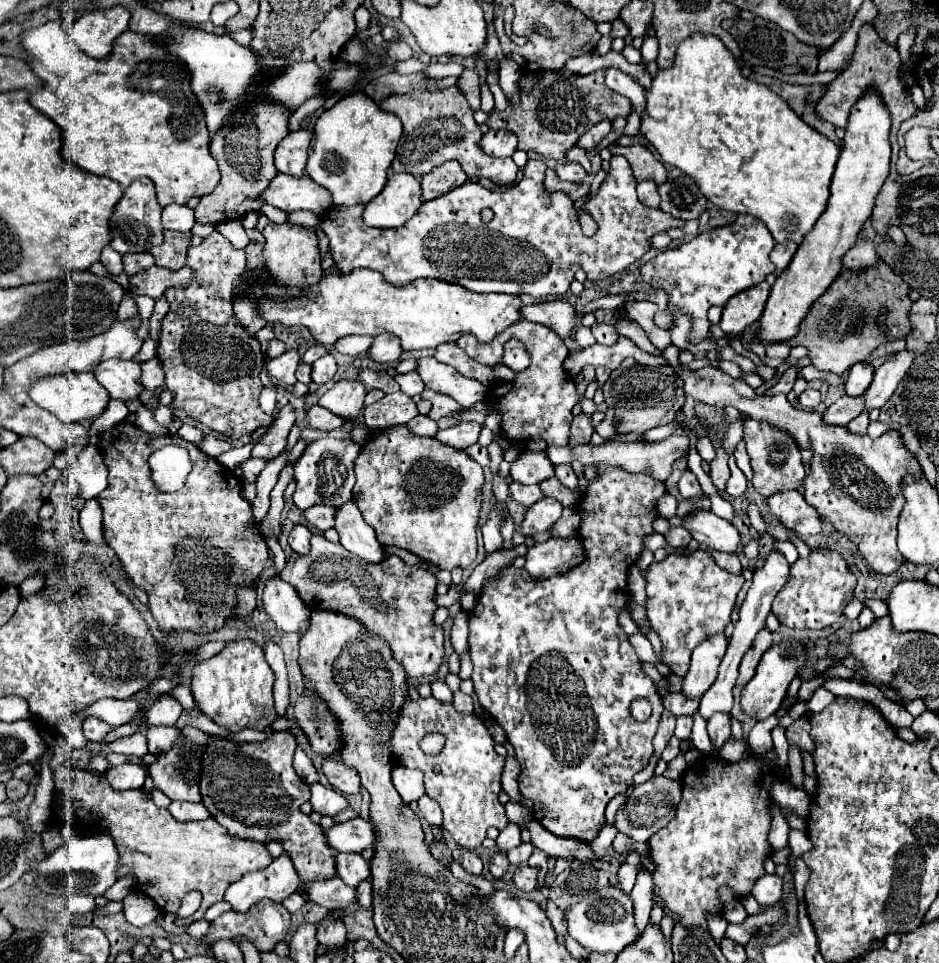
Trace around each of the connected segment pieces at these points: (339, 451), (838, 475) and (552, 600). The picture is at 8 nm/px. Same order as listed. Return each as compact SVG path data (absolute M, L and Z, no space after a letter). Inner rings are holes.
M322 438L306 446L302 458L296 462L294 478L296 478L296 492L292 494L294 504L304 512L316 504L330 504L330 506L344 506L352 500L354 488L354 458L358 458L360 446L350 440L334 440Z
M668 346L662 356L682 376L684 392L688 396L718 408L734 406L744 416L764 420L780 430L790 432L800 448L812 448L810 474L804 480L806 502L858 546L870 570L880 574L894 574L904 562L896 546L896 524L906 502L900 490L900 482L906 474L922 474L916 456L904 448L902 436L892 430L872 440L868 434L858 436L844 426L830 426L822 422L818 412L792 408L786 400L786 394L758 396L746 382L730 378L714 366L700 370L682 368L678 366L680 352L676 346Z
M602 468L602 474L590 482L588 486L588 494L582 498L582 502L578 504L578 512L580 512L580 536L586 548L586 560L576 566L574 570L554 576L554 578L546 578L546 580L532 580L524 568L514 568L512 564L506 566L506 570L498 572L496 580L486 582L486 586L482 586L482 592L478 596L478 602L470 614L470 636L468 636L468 646L470 646L470 656L472 656L472 664L474 664L474 672L472 672L472 680L474 680L474 694L480 702L480 706L504 728L508 742L514 746L516 750L516 760L520 762L520 776L518 776L518 786L520 786L520 794L524 798L530 798L534 802L534 818L554 836L560 838L574 838L580 842L592 842L598 832L602 830L602 826L606 824L606 804L616 796L616 794L624 794L630 786L632 786L632 776L636 772L640 772L650 756L654 754L652 748L652 738L656 734L658 728L658 720L660 714L664 710L662 706L662 698L656 690L656 684L640 670L640 660L634 652L634 648L630 646L630 642L626 644L626 636L618 624L618 612L626 608L628 604L628 590L626 590L626 570L628 566L632 566L636 562L636 558L642 552L642 538L646 534L652 532L652 522L658 518L656 512L656 500L660 496L666 494L666 486L664 482L656 482L650 476L636 476L636 474L628 474L624 470L618 468ZM636 698L646 698L652 704L652 716L644 722L636 722L630 714L630 704Z

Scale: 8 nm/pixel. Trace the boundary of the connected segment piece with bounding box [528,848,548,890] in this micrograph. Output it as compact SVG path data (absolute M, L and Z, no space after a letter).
M535 848L528 859L528 865L531 867L539 867L540 872L537 879L536 890L540 890L544 885L545 875L548 871L547 856L542 850Z

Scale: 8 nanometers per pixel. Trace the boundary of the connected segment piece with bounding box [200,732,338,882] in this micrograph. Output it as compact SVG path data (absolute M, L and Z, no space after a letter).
M274 732L270 738L264 742L250 742L250 744L230 744L230 750L236 754L228 756L228 770L220 770L214 774L214 738L206 746L206 754L202 758L202 776L200 776L200 792L202 792L202 804L208 808L208 812L222 824L226 826L228 834L232 838L248 838L256 842L270 842L272 838L282 838L284 852L290 854L294 868L302 882L312 882L312 880L326 880L336 876L336 850L332 850L326 844L324 832L320 824L314 824L306 814L300 812L300 804L310 798L310 786L302 782L292 766L294 760L294 750L296 750L296 740L290 732Z

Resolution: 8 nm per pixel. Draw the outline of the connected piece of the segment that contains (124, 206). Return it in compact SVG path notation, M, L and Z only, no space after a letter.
M138 178L134 180L126 190L124 196L120 198L120 202L116 204L112 216L110 216L110 246L120 252L120 254L128 254L128 252L146 252L154 246L160 246L164 242L162 236L162 222L160 222L160 214L162 208L156 200L156 192L154 192L154 182L150 178Z

